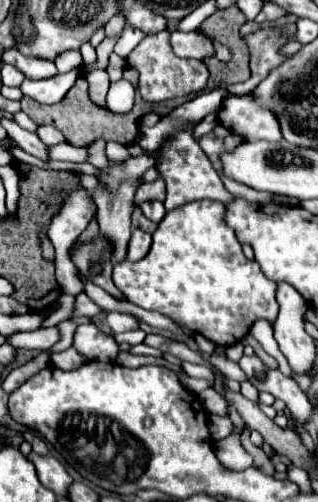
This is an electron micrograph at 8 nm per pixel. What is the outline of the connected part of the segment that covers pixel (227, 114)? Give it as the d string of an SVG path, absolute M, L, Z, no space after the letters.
M254 92L246 96L228 96L218 108L218 120L228 132L246 140L282 140L276 114L260 106Z

